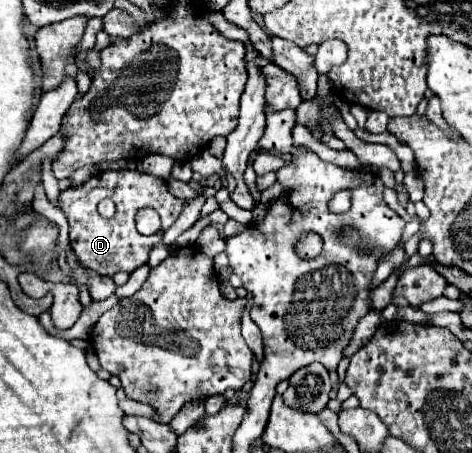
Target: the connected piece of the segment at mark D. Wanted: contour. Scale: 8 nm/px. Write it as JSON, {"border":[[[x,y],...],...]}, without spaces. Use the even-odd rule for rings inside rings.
{"border":[[[106,170],[92,176],[82,186],[60,192],[60,208],[70,222],[70,246],[84,268],[92,268],[102,276],[114,276],[116,272],[134,272],[148,260],[150,250],[160,242],[160,234],[170,228],[186,200],[170,194],[162,178],[138,172],[138,170]],[[102,198],[114,198],[116,214],[110,220],[98,216],[96,206]],[[142,208],[152,208],[162,218],[162,230],[152,236],[142,236],[136,230],[136,212]]]}

